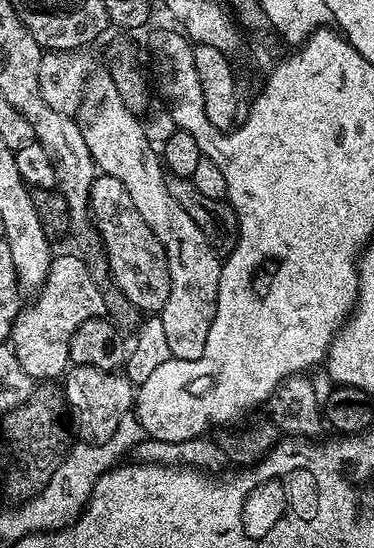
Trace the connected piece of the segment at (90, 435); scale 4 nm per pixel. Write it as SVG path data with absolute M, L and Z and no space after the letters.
M73 365L64 374L63 382L65 381L65 390L63 390L63 396L68 412L71 414L72 428L80 440L93 442L95 439L109 437L109 434L115 428L121 427L126 418L130 416L131 410L135 405L135 385L134 382L129 382L127 378L120 377L121 375L117 371L96 369L86 365Z

